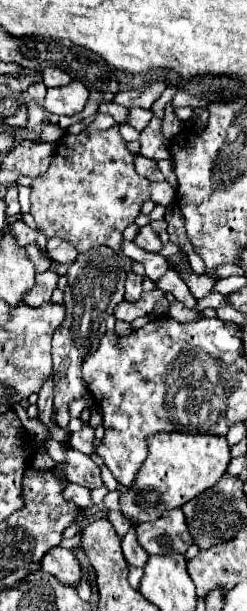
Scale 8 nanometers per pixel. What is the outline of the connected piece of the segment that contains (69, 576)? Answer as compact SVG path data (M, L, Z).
M54 547L54 549L50 549L50 553L44 555L42 571L58 577L58 581L62 581L64 585L70 585L74 589L78 589L78 581L82 581L82 571L80 571L80 565L78 565L74 553L68 549L62 549L62 547Z

